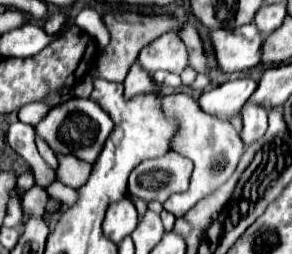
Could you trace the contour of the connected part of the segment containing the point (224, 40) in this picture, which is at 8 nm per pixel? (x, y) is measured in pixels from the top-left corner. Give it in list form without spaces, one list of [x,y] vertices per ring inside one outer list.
[[[255,24],[239,26],[235,30],[211,30],[209,32],[217,68],[221,72],[241,72],[259,64],[263,38]]]

